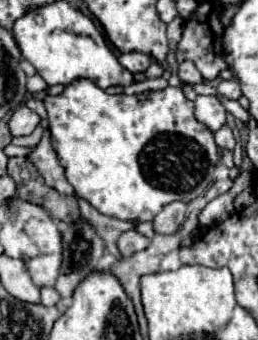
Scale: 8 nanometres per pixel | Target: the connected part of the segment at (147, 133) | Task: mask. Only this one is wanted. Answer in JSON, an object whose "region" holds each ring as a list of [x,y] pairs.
{"region":[[[77,79],[77,81],[71,81],[69,85],[65,85],[65,91],[61,95],[47,95],[43,99],[43,105],[47,109],[49,131],[51,131],[51,145],[53,145],[55,153],[57,153],[57,159],[59,159],[61,167],[65,169],[67,181],[73,185],[73,189],[75,189],[75,193],[79,197],[83,197],[85,201],[89,201],[103,215],[109,215],[109,217],[115,217],[115,219],[123,219],[123,221],[153,221],[153,217],[165,205],[169,205],[173,201],[189,203],[195,197],[203,195],[205,189],[209,189],[209,185],[213,183],[213,169],[215,169],[215,165],[219,161],[219,147],[213,141],[213,133],[209,129],[205,129],[205,125],[201,125],[195,119],[195,115],[193,115],[195,105],[193,105],[193,101],[189,101],[183,95],[181,87],[171,87],[169,85],[169,87],[165,87],[161,91],[147,91],[147,93],[141,93],[141,95],[125,95],[125,93],[107,95],[93,81],[89,81],[89,79]]]}

